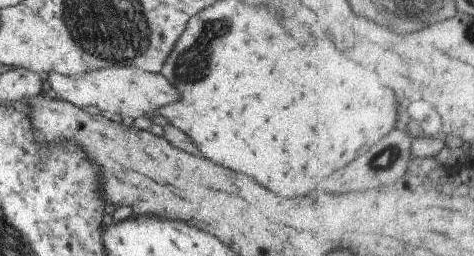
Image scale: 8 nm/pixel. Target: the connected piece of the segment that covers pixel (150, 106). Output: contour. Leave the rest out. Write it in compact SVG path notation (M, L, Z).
M107 67L102 69L94 69L86 72L80 77L68 77L59 73L49 72L45 78L48 80L50 88L57 94L56 96L68 103L71 103L77 108L85 108L85 106L95 106L101 110L104 115L109 117L126 116L127 121L135 120L139 116L144 116L155 112L159 107L165 107L168 104L174 103L180 99L180 92L175 90L175 87L159 72L152 73L144 71L137 67Z

